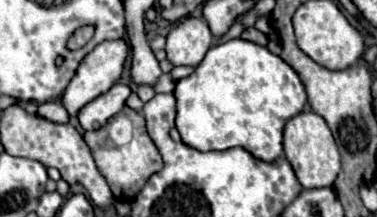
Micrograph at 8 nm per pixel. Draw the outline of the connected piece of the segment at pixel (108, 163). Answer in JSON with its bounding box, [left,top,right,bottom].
[84,106,162,200]

